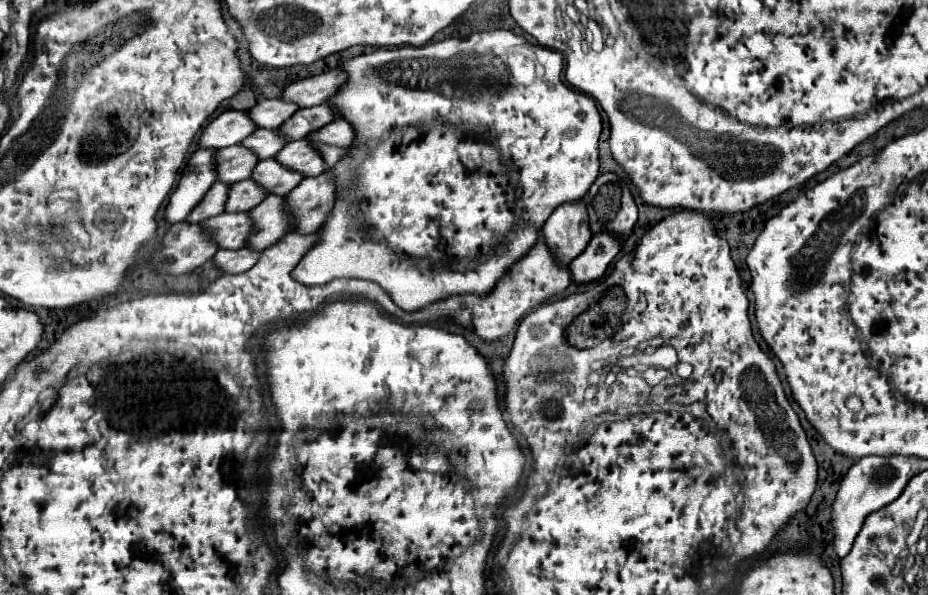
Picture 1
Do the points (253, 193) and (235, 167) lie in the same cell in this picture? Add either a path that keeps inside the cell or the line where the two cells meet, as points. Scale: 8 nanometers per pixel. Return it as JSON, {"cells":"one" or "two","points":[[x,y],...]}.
{"cells":"two","points":[[230,185],[232,183],[235,184],[235,182],[242,182],[243,180],[252,179]]}

